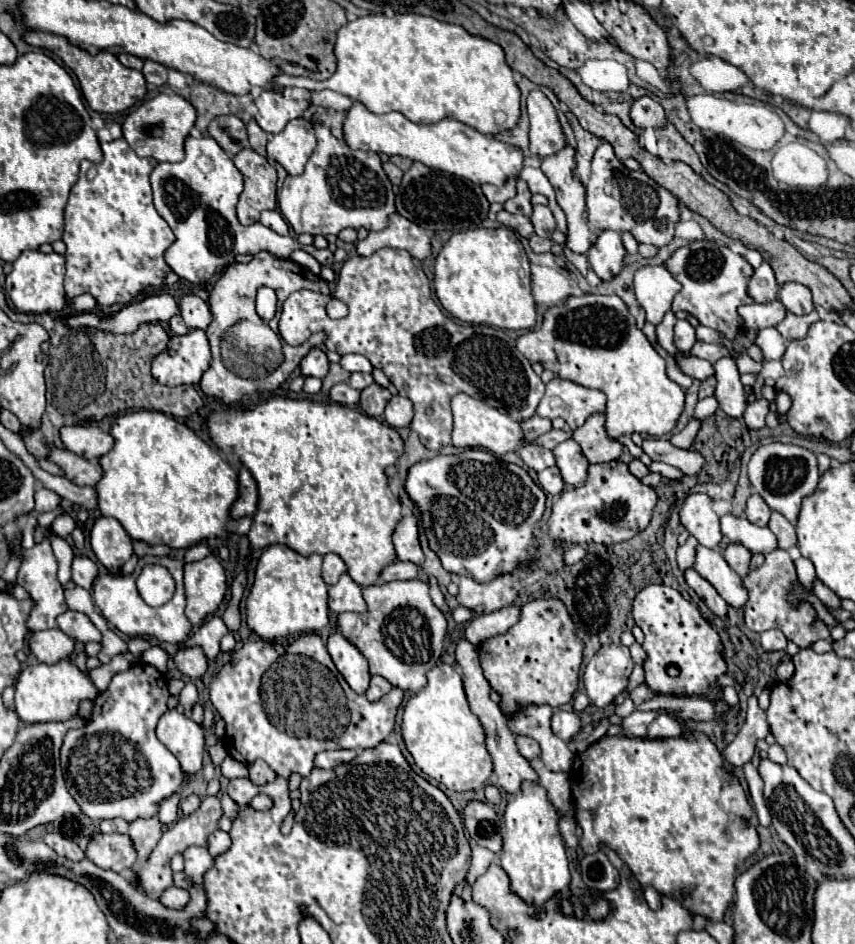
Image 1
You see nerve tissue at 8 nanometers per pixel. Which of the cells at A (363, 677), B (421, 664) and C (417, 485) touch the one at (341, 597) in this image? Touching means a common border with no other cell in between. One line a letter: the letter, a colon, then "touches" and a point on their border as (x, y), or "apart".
A: apart
B: touches (354, 611)
C: apart

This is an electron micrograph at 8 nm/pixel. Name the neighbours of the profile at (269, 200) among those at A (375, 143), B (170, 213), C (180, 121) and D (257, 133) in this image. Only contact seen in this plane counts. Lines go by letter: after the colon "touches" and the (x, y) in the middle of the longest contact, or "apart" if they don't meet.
A: apart
B: touches (240, 194)
C: apart
D: touches (257, 152)

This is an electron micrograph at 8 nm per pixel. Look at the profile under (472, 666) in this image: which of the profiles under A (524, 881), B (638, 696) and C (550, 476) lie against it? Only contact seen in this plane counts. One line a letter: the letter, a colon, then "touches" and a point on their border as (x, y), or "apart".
A: touches (521, 784)
B: apart
C: apart

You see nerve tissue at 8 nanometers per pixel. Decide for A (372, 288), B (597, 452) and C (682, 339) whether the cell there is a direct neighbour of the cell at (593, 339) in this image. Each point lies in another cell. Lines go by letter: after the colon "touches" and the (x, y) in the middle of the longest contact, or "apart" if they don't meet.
A: touches (521, 352)
B: touches (605, 428)
C: apart

